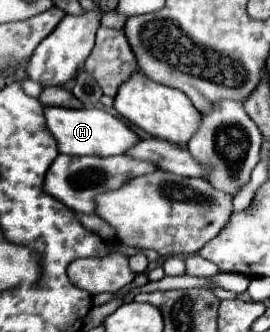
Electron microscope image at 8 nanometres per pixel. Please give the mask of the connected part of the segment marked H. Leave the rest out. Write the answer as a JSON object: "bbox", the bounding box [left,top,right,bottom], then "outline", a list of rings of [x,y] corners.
{"bbox":[44,107,138,155],"outline":[[[44,107],[46,129],[56,139],[58,151],[64,155],[122,155],[130,145],[138,141],[138,135],[126,127],[118,117],[96,109],[96,107],[82,107],[82,109],[66,109],[66,107]]]}

